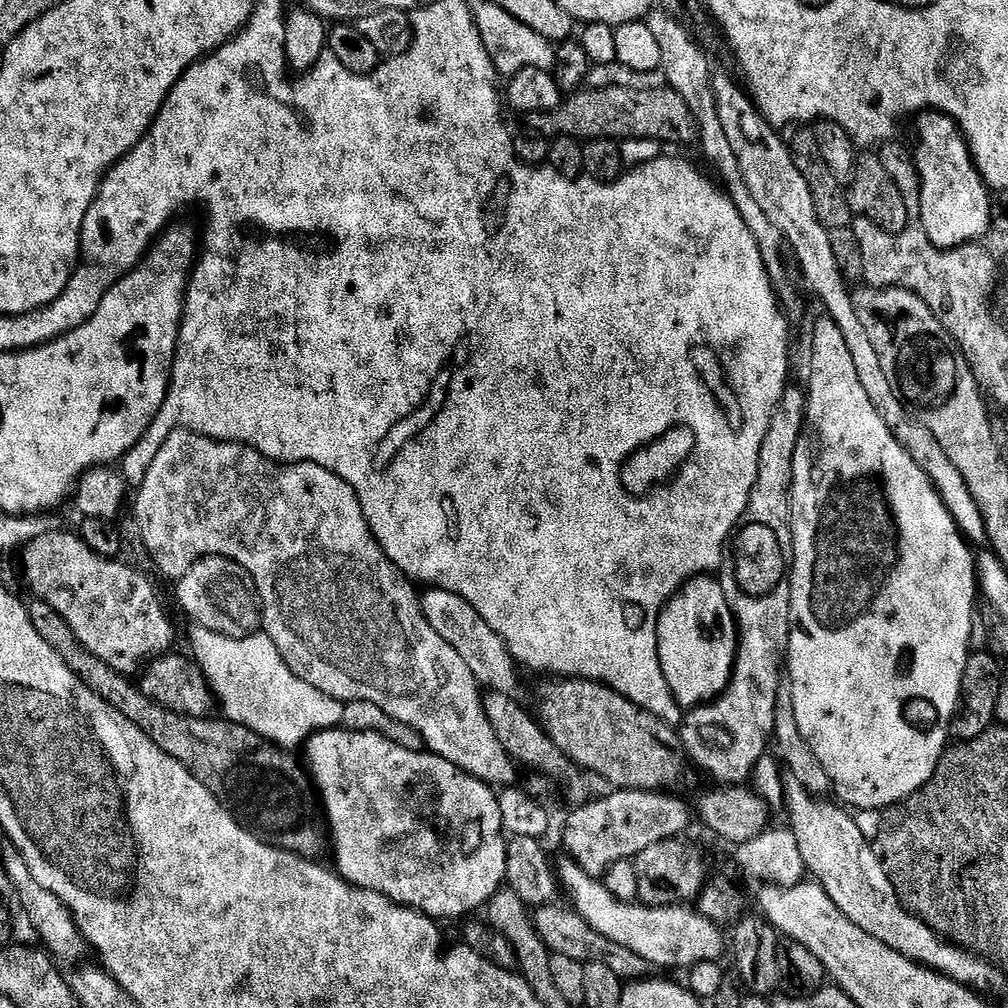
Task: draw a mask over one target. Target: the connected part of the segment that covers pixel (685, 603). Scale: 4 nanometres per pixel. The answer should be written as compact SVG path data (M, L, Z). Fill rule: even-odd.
M705 574L688 581L660 611L658 658L677 704L685 710L721 696L732 681L738 629L719 579Z

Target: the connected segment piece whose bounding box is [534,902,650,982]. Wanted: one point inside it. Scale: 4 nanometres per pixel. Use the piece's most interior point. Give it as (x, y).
(563, 931)

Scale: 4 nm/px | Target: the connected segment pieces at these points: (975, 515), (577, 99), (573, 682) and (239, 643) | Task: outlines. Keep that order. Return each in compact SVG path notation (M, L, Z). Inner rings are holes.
M717 71L713 75L712 89L718 108L718 119L721 120L722 130L734 149L734 158L738 158L738 170L742 170L742 178L746 182L746 190L750 190L750 198L754 198L754 202L762 206L766 218L770 218L770 222L778 226L778 230L784 235L785 245L796 255L807 288L818 296L826 310L825 315L841 331L861 385L869 395L870 402L874 402L874 410L878 410L882 422L886 422L890 434L894 434L894 438L908 451L910 458L914 458L914 462L922 466L922 470L938 490L946 510L950 510L950 518L954 518L969 545L983 545L988 539L986 522L982 520L982 510L978 510L978 502L974 502L974 494L970 494L970 488L966 486L966 478L962 478L962 473L954 467L954 462L946 458L946 450L938 446L938 438L934 438L934 434L930 434L926 426L919 424L905 410L883 373L882 362L879 361L870 337L854 310L852 292L838 266L829 235L818 221L810 186L806 186L802 170L794 166L791 147L786 143L785 137L783 140L776 133L779 131L762 115L751 95L741 85L740 88L724 72Z
M670 87L658 90L622 90L621 88L589 88L577 90L567 98L561 99L560 104L549 112L529 112L527 131L543 136L551 142L559 136L569 136L581 142L591 140L612 140L621 142L628 139L654 139L660 145L669 144L692 144L695 145L700 138L698 122L694 114L690 114L690 106L686 106L682 94L678 94Z
M561 677L561 678L550 678L546 680L539 692L538 698L540 700L540 716L538 712L538 718L541 727L545 729L548 736L554 742L560 750L562 750L572 762L578 765L581 769L588 771L589 773L596 772L600 777L610 782L618 790L623 789L642 789L644 791L661 791L670 790L670 788L676 785L684 776L684 764L686 760L684 757L683 744L680 740L679 733L673 728L673 725L665 723L664 720L658 719L656 715L650 714L644 708L640 708L637 704L630 702L624 696L618 694L610 687L606 687L600 681L586 680L580 677Z
M196 626L192 632L192 652L202 674L210 682L215 703L223 719L246 726L280 750L296 750L314 732L324 732L340 724L344 704L331 700L322 690L314 690L286 666L278 646L263 631L237 638Z

